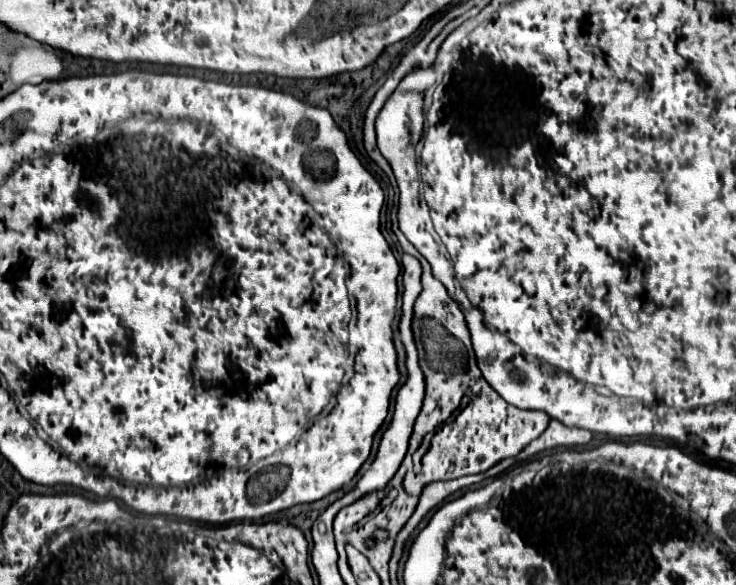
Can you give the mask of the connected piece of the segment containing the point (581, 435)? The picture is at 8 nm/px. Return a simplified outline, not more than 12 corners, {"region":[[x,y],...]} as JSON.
{"region":[[552,419],[522,451],[522,461],[556,447],[577,448],[590,431]]}

